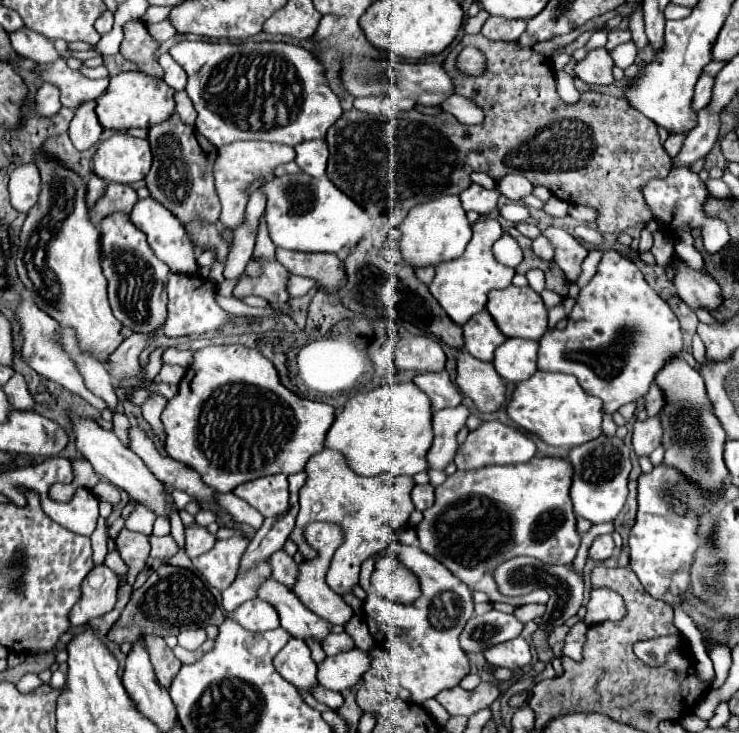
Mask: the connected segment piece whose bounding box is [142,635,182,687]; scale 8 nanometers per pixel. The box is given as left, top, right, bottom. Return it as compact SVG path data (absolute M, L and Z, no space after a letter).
M142 635L142 641L146 643L150 661L154 665L154 673L158 677L158 681L168 687L170 681L174 679L174 675L178 673L178 669L182 667L182 663L174 657L172 649L166 645L166 641L158 635Z

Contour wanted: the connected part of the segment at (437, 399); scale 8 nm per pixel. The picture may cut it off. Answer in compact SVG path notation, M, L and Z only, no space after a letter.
M446 371L440 373L420 373L414 377L414 383L430 397L432 409L444 409L444 407L456 407L462 401L462 395L458 387L450 381Z

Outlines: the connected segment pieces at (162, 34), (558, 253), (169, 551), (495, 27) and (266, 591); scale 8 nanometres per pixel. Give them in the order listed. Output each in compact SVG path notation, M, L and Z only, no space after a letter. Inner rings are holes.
M164 19L162 23L154 23L154 25L150 25L150 35L152 35L156 41L162 43L162 41L174 37L176 31L174 31L174 25L172 25L168 19Z
M548 227L546 231L542 231L542 235L554 247L554 263L564 271L566 281L574 283L582 271L580 267L588 255L588 249L578 239L574 239L570 233L558 227Z
M150 535L150 545L152 545L150 557L160 559L160 561L168 561L172 555L178 553L178 545L174 543L172 535L166 535L166 537L154 537L154 535Z
M488 17L488 21L482 27L482 35L490 41L516 41L524 29L526 29L526 21Z
M274 579L266 581L260 587L258 597L276 607L280 615L280 627L288 631L294 639L316 639L318 643L322 643L330 635L332 623L326 623L326 619L318 619L318 615L304 607L296 595L292 595L284 585L276 583Z

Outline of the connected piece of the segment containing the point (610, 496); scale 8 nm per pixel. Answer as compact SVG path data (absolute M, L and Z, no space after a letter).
M618 437L592 439L584 445L578 445L570 451L570 463L574 465L574 481L570 487L570 499L574 513L588 519L590 523L608 523L618 517L626 503L628 495L628 473L630 465L630 447Z

